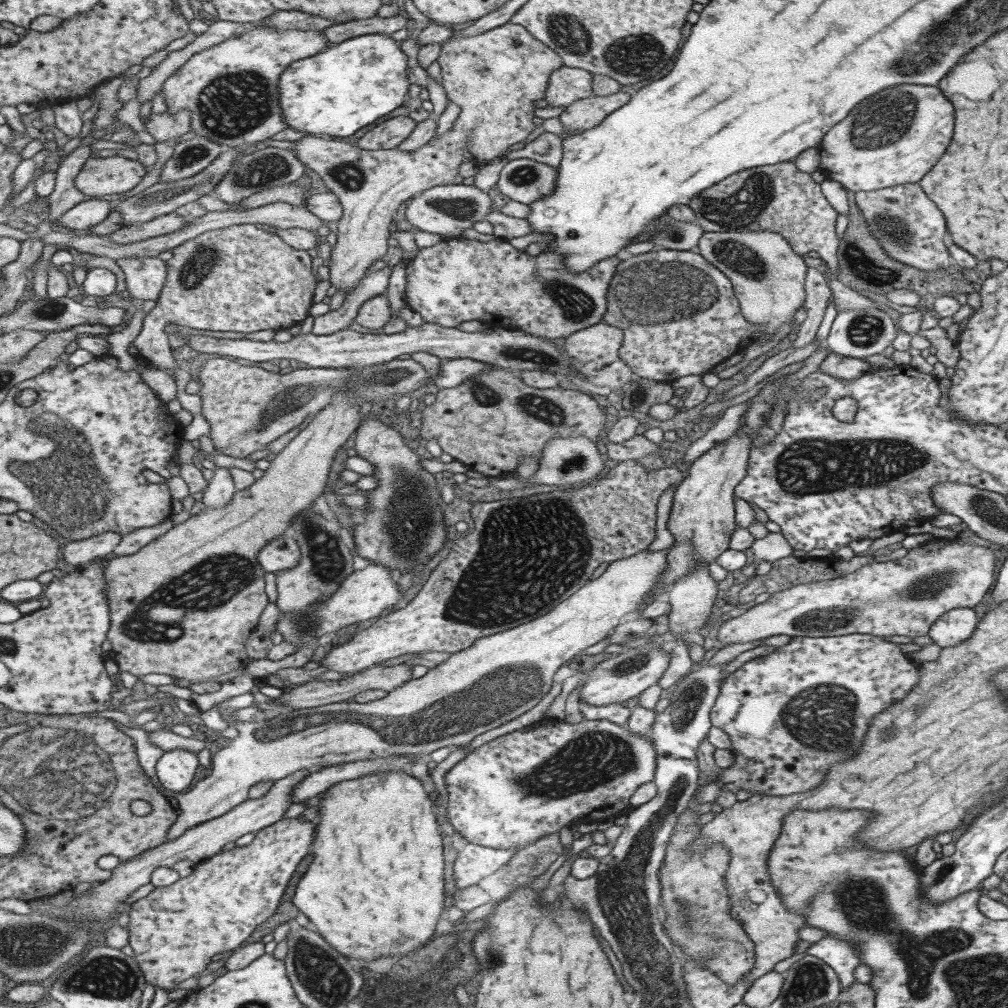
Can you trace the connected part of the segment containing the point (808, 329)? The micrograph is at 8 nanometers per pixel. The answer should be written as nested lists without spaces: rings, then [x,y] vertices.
[[[809,267],[805,278],[805,293],[806,298],[803,306],[806,308],[806,319],[800,325],[792,348],[804,348],[814,340],[829,304],[828,300],[833,296],[833,292],[821,271]]]

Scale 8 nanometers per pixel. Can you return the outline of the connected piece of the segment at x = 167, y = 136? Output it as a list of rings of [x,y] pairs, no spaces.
[[[182,109],[178,113],[168,113],[148,115],[147,122],[144,122],[147,131],[152,135],[158,143],[166,142],[176,137],[184,137],[190,132],[192,124],[192,115],[190,109]]]

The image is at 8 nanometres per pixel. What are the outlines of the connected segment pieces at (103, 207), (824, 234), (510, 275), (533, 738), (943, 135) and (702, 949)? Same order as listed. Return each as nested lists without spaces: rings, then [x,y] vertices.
[[[88,198],[76,207],[68,210],[62,218],[58,218],[58,224],[72,230],[92,229],[104,221],[112,212],[113,202]]]
[[[794,161],[744,169],[713,184],[702,191],[695,199],[689,200],[688,207],[696,215],[695,223],[702,227],[703,232],[726,232],[729,230],[772,231],[780,233],[801,257],[815,250],[827,262],[831,274],[838,274],[838,247],[840,239],[836,235],[837,211],[830,206],[821,191],[820,183],[812,179],[812,175],[798,170]]]
[[[462,236],[453,237],[441,240],[438,244],[430,245],[429,247],[419,248],[417,255],[410,262],[407,262],[407,287],[406,287],[406,300],[407,306],[414,312],[421,314],[421,317],[425,322],[430,324],[439,324],[446,328],[459,328],[463,324],[469,324],[473,322],[481,322],[486,325],[493,325],[498,328],[521,330],[526,334],[532,336],[539,336],[540,338],[547,338],[548,340],[553,338],[566,338],[589,326],[598,324],[604,313],[607,311],[607,292],[617,266],[621,263],[621,260],[616,255],[610,258],[599,260],[596,264],[593,264],[588,270],[581,273],[571,273],[567,271],[565,260],[562,255],[559,255],[556,251],[544,251],[542,250],[537,256],[531,256],[526,251],[521,251],[514,246],[510,245],[508,240],[501,240],[500,238],[493,239],[487,242],[480,242],[476,240],[469,240]]]
[[[545,719],[542,722],[520,728],[514,732],[499,736],[478,748],[475,748],[464,760],[458,761],[446,775],[443,790],[447,805],[448,821],[456,833],[460,833],[468,842],[488,846],[493,849],[516,848],[523,849],[530,843],[540,840],[547,834],[559,833],[568,823],[577,824],[581,821],[592,820],[600,822],[610,817],[616,817],[619,814],[627,812],[631,805],[630,797],[641,784],[652,782],[654,780],[656,768],[656,751],[653,747],[651,738],[638,736],[630,732],[626,726],[614,724],[609,720],[586,720],[576,724],[566,723],[559,719]]]
[[[902,84],[862,100],[822,138],[820,172],[853,193],[918,183],[952,138],[954,108],[944,96],[937,86]]]
[[[694,796],[691,798],[688,808],[682,812],[676,828],[671,834],[668,846],[666,847],[664,866],[660,870],[659,883],[661,884],[661,907],[665,912],[665,930],[672,942],[680,944],[684,954],[698,960],[702,956],[711,956],[712,960],[707,962],[705,968],[709,968],[718,978],[721,978],[726,984],[736,984],[745,978],[746,974],[751,972],[755,961],[755,946],[738,924],[730,916],[730,898],[726,890],[727,868],[730,862],[730,851],[722,843],[712,845],[710,849],[702,849],[697,853],[689,853],[690,846],[695,842],[695,838],[700,836],[700,825],[698,822],[699,814],[696,813],[696,807],[699,806]]]

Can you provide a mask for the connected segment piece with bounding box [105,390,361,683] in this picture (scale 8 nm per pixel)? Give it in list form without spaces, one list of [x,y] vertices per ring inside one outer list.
[[[337,390],[334,393],[331,403],[326,408],[323,408],[310,423],[304,426],[299,434],[280,451],[277,456],[270,461],[270,467],[265,471],[260,479],[255,479],[254,484],[241,491],[236,491],[232,500],[222,508],[208,508],[207,506],[198,514],[192,515],[186,521],[174,525],[168,532],[159,536],[156,540],[149,542],[143,546],[139,552],[129,556],[118,556],[108,562],[106,566],[106,597],[109,601],[110,611],[110,629],[108,638],[112,642],[112,649],[110,657],[118,664],[121,672],[131,673],[134,677],[146,676],[146,674],[169,674],[175,679],[185,678],[194,682],[207,682],[212,677],[217,676],[219,673],[226,673],[227,671],[244,668],[248,658],[245,653],[245,642],[249,639],[251,634],[256,630],[262,610],[268,604],[268,597],[265,592],[265,574],[260,563],[258,563],[258,554],[266,543],[277,536],[283,535],[284,531],[290,526],[291,520],[301,510],[307,509],[312,502],[323,494],[323,490],[328,482],[328,474],[330,474],[330,467],[334,462],[334,457],[337,450],[352,442],[354,433],[359,426],[361,418],[358,413],[361,405],[358,402],[359,398],[352,397],[350,390]]]

